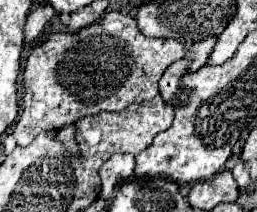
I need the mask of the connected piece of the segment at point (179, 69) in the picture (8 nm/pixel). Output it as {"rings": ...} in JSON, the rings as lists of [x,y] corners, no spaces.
{"rings":[[[183,58],[183,60],[177,60],[175,64],[171,64],[167,68],[167,72],[163,74],[163,78],[159,80],[159,90],[161,90],[161,96],[165,98],[165,102],[169,102],[169,106],[175,106],[175,104],[183,104],[187,98],[183,96],[181,92],[181,76],[187,74],[187,66],[189,66],[189,60]]]}

